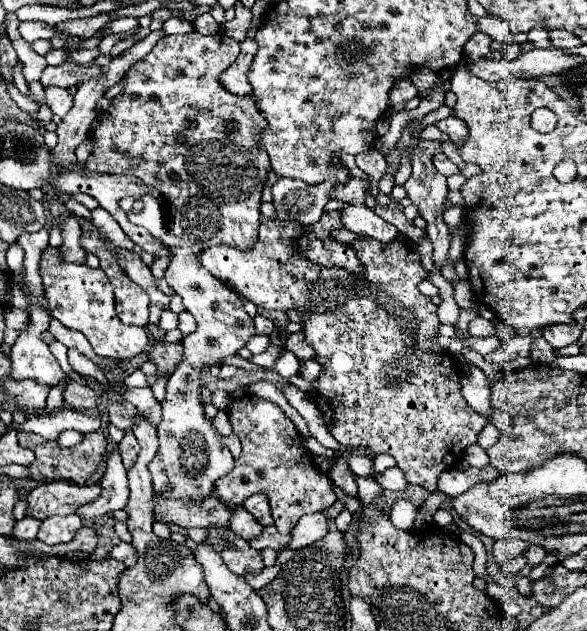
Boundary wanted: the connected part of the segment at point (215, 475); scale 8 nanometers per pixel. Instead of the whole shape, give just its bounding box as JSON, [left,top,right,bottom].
[85,30,271,504]

